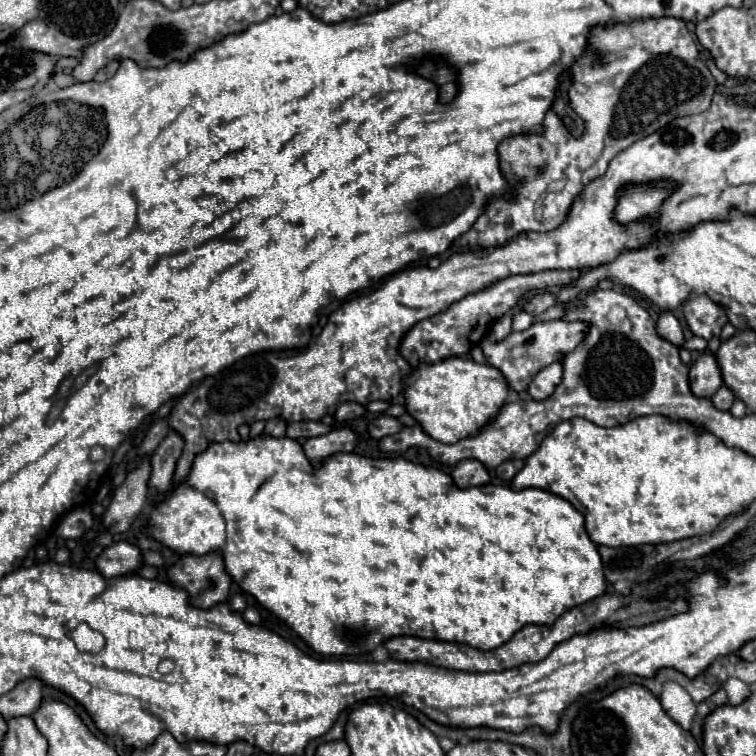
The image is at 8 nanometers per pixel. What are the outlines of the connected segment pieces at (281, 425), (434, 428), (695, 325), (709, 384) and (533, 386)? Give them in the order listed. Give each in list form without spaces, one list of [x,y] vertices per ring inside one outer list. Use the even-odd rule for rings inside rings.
[[[270,418],[266,422],[264,432],[270,436],[284,436],[286,434],[286,422],[282,422],[282,418]]]
[[[454,356],[436,364],[422,364],[416,374],[406,378],[406,408],[434,440],[450,444],[466,438],[466,434],[478,434],[506,404],[508,392],[510,386],[498,368]]]
[[[690,294],[682,310],[692,334],[706,340],[710,340],[712,336],[720,336],[722,326],[728,322],[722,306],[718,306],[712,298],[706,298],[706,294]]]
[[[712,352],[702,354],[694,366],[690,368],[690,388],[694,394],[702,396],[702,398],[710,398],[718,386],[722,386],[722,374],[720,374],[720,366],[718,360]]]
[[[554,362],[546,368],[542,368],[530,382],[528,386],[528,394],[534,398],[534,400],[544,400],[548,398],[554,388],[558,386],[558,382],[562,380],[562,364],[560,362]]]

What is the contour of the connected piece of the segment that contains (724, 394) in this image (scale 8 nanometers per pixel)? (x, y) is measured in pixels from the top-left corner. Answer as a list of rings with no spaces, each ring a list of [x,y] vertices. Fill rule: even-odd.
[[[722,386],[722,388],[712,396],[712,402],[714,402],[714,406],[720,408],[720,410],[730,410],[730,406],[732,406],[732,402],[734,402],[734,394],[732,394],[732,390],[730,390],[728,386]]]

